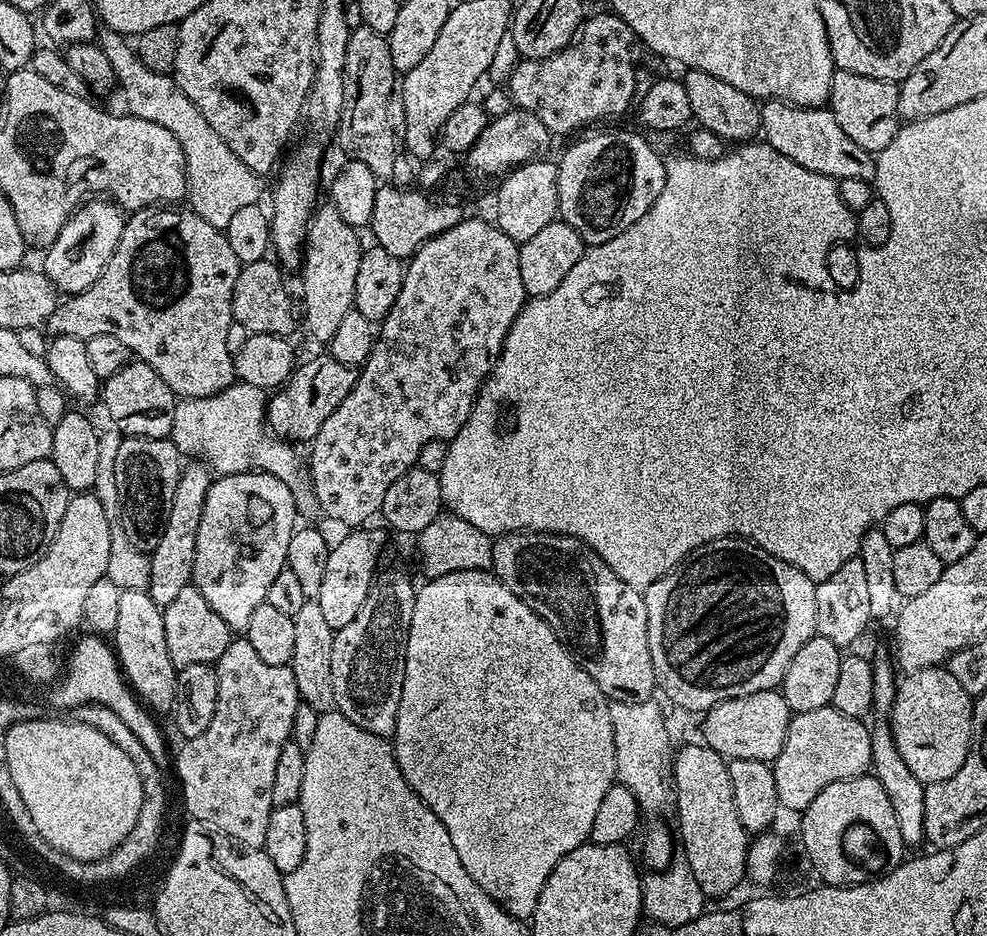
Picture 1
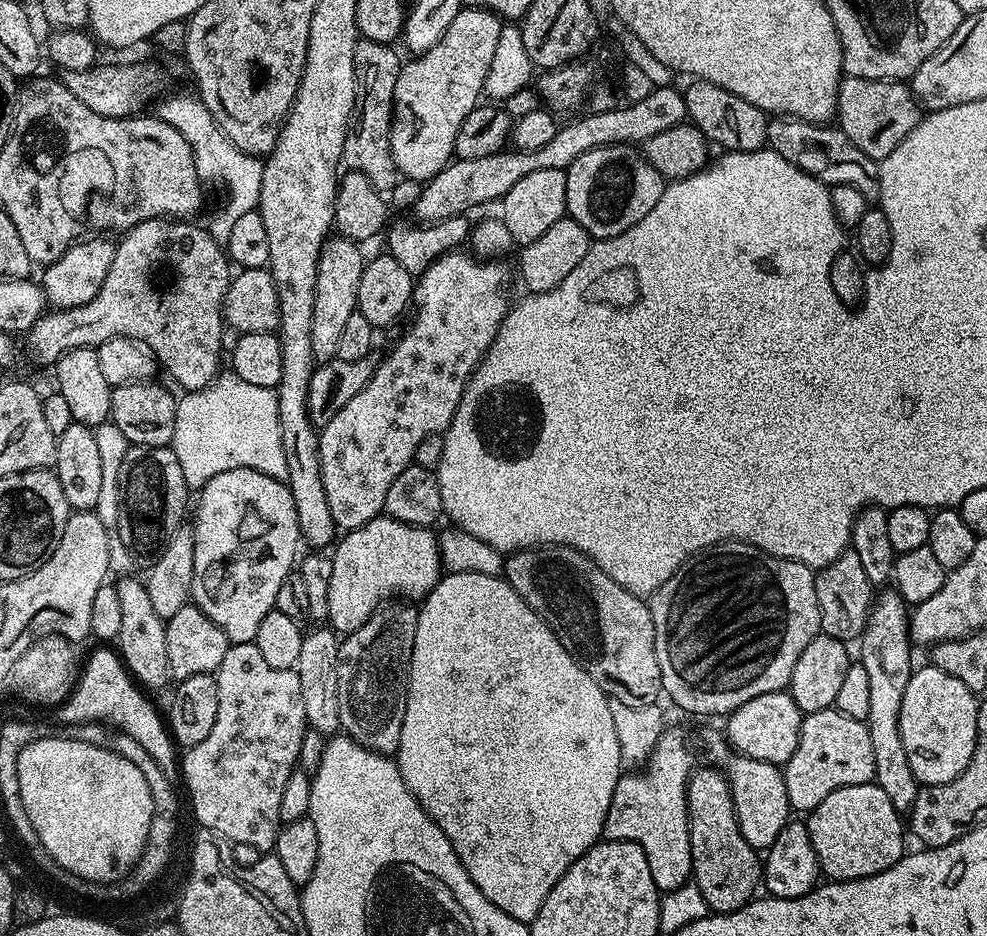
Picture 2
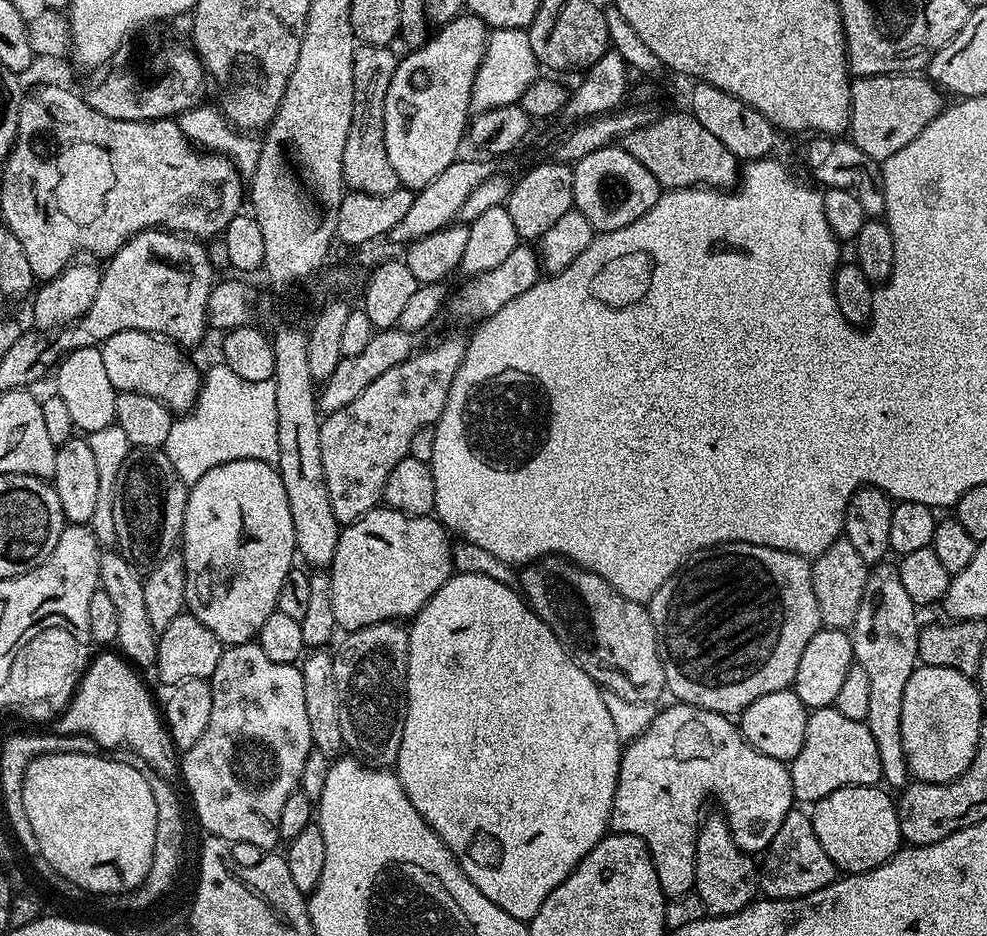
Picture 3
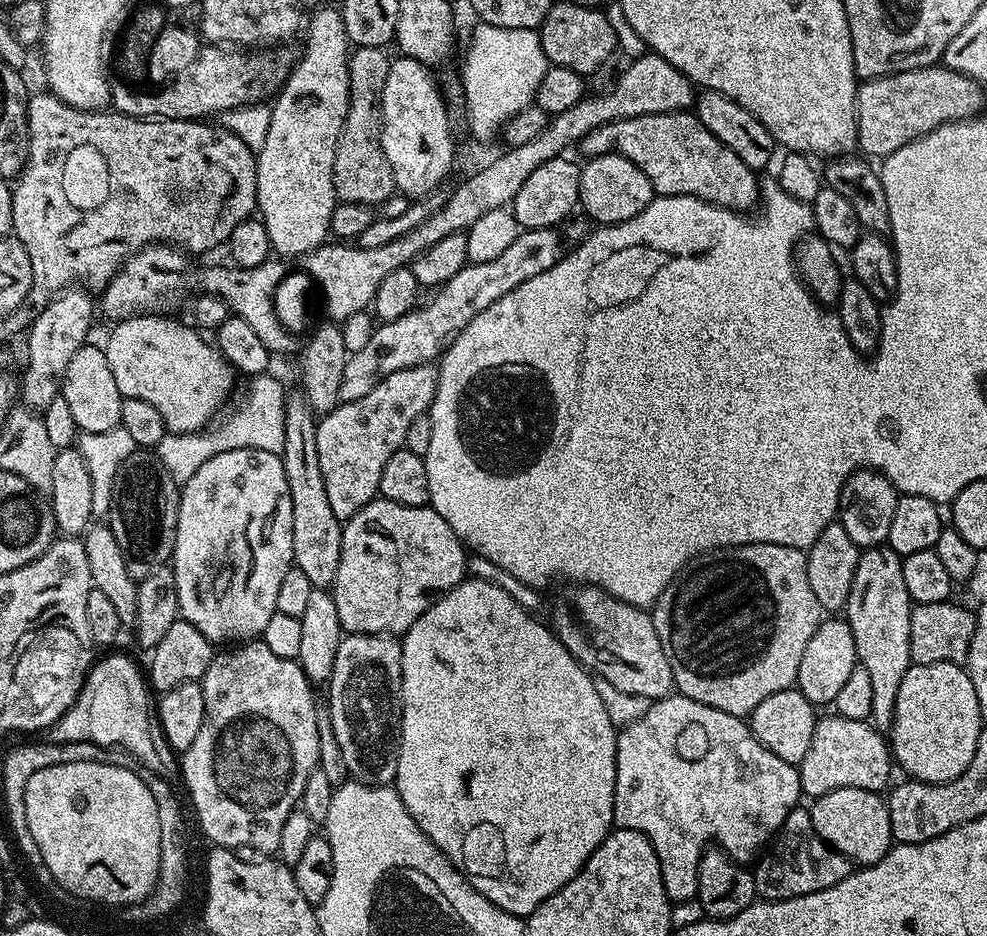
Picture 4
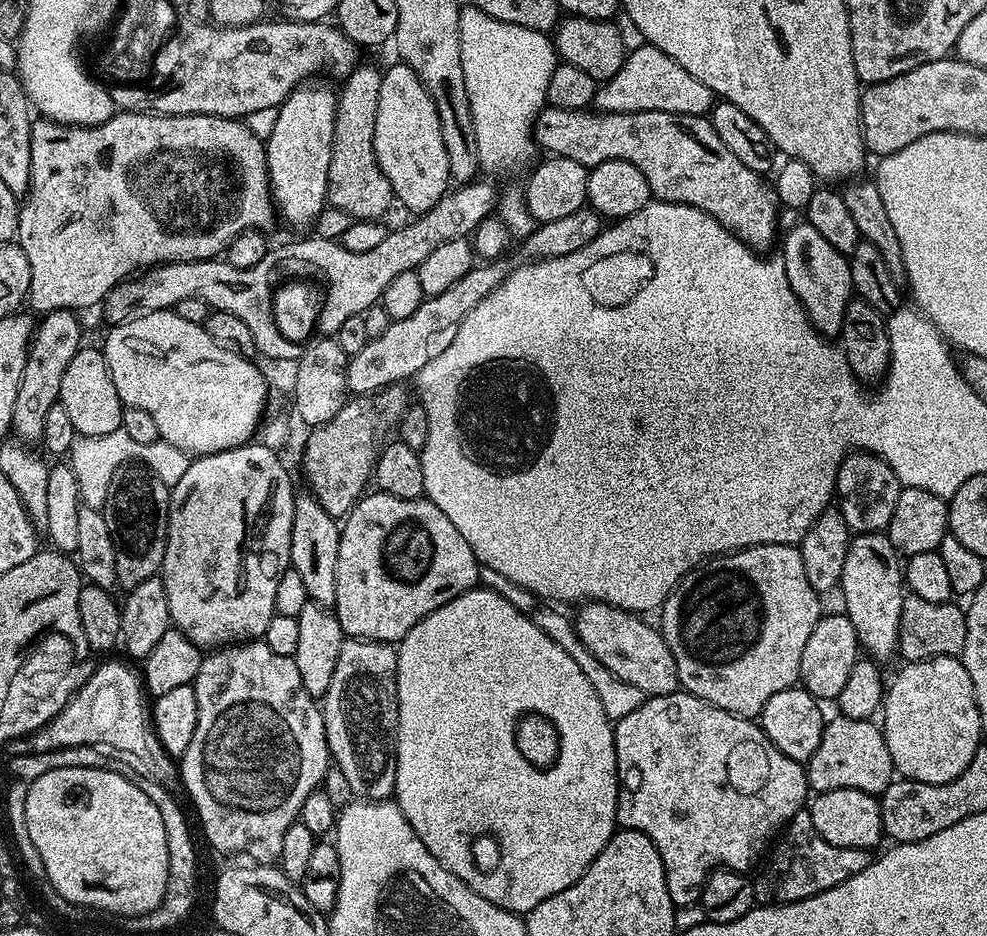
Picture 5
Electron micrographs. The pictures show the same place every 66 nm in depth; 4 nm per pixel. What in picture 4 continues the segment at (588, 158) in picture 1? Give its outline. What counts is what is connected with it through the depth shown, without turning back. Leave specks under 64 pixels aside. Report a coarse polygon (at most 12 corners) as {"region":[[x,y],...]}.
{"region":[[625,156],[580,169],[583,215],[621,224],[646,210],[652,183]]}

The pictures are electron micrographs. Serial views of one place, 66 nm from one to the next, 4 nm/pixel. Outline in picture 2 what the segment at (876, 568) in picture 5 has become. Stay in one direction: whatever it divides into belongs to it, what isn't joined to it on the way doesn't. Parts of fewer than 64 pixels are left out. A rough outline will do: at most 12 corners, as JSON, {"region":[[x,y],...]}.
{"region":[[875,597],[858,639],[875,784],[901,814],[921,790],[902,746],[910,608]]}

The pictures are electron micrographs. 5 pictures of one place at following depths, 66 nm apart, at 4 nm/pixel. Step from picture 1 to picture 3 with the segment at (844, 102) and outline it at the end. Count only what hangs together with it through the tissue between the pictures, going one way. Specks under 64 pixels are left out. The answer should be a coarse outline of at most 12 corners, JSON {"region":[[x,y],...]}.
{"region":[[920,74],[856,76],[847,131],[872,160],[946,107]]}

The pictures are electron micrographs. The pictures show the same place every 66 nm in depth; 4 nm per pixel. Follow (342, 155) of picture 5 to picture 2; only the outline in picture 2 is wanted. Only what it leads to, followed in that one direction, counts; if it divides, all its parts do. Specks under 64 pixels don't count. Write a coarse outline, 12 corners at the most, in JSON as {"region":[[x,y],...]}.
{"region":[[356,41],[343,163],[382,194],[398,183],[392,103],[402,60]]}

